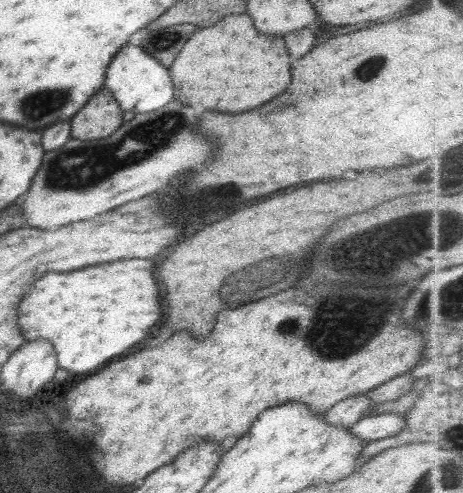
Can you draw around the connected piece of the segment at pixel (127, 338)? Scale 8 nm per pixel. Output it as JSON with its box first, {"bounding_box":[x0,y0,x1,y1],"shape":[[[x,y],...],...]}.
{"bounding_box":[16,260,161,374],"shape":[[[119,260],[119,262],[105,262],[99,266],[89,266],[83,270],[73,270],[65,274],[47,272],[37,282],[33,282],[30,290],[25,292],[23,299],[17,305],[16,326],[25,342],[29,340],[46,340],[56,352],[58,368],[67,372],[83,374],[91,372],[91,368],[101,368],[113,356],[119,356],[133,344],[141,342],[149,328],[159,320],[161,308],[157,302],[157,286],[155,286],[155,300],[153,300],[153,274],[149,260]]]}

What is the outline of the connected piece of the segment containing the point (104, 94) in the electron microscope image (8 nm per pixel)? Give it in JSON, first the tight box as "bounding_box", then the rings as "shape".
{"bounding_box":[70,88,125,141],"shape":[[[107,88],[97,90],[70,119],[70,138],[90,141],[113,134],[125,114]]]}

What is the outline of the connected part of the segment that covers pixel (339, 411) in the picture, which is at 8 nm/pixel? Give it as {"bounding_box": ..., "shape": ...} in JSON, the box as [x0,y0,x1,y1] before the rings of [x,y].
{"bounding_box":[324,394,374,428],"shape":[[[367,394],[357,395],[358,396],[345,398],[327,409],[324,412],[325,422],[327,422],[327,424],[333,424],[333,426],[349,428],[361,417],[367,416],[369,410],[374,405],[366,398]]]}

